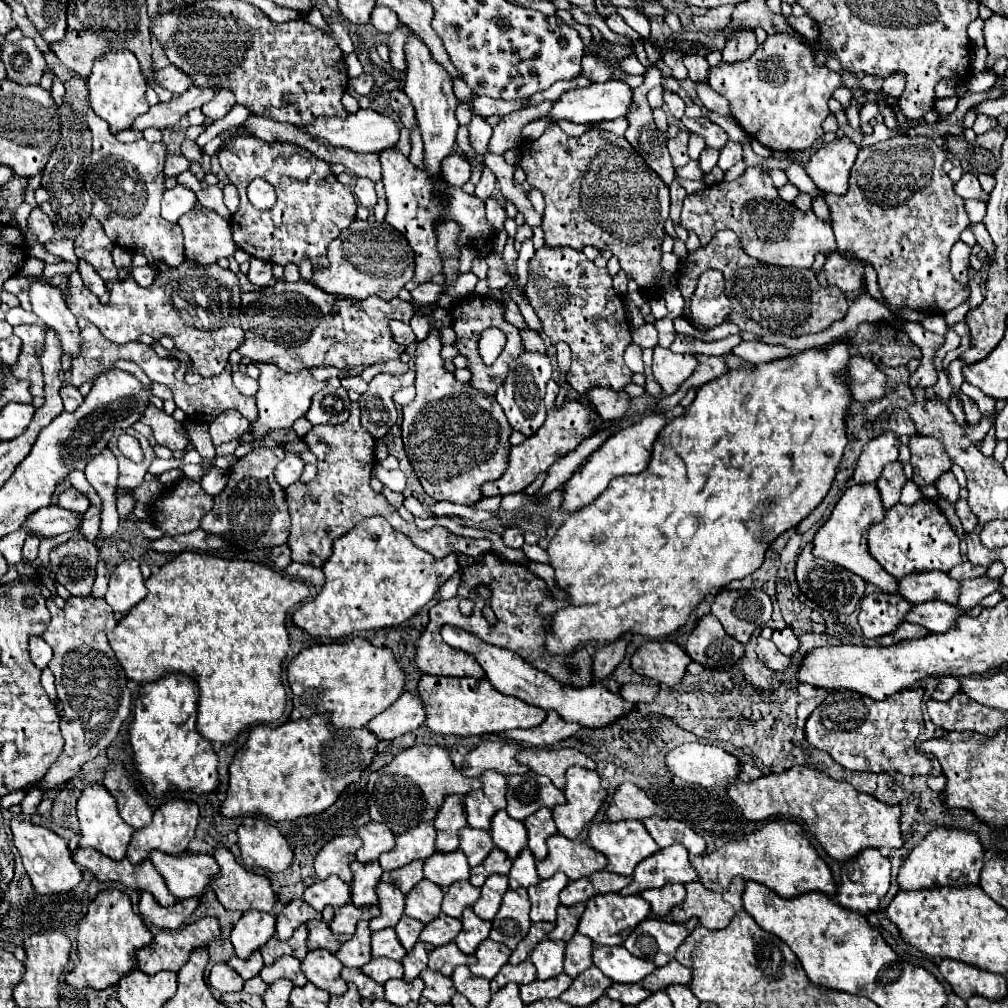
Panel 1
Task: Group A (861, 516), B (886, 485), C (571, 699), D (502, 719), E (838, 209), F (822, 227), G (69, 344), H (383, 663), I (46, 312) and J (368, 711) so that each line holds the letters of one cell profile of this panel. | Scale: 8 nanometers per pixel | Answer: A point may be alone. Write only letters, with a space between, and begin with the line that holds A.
A
B
C
D
E
F
G I
H J

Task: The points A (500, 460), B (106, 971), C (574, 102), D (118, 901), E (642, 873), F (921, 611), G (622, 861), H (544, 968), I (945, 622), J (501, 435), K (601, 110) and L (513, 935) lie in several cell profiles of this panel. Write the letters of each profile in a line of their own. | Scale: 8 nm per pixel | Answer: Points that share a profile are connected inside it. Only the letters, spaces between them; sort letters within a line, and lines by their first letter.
A J
B D
C K
E
F I
G
H
L

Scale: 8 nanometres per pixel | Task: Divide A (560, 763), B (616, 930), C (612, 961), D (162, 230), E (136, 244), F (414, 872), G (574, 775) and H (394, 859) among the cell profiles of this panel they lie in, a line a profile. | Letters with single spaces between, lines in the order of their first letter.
A
B
C
D E
F
G
H

